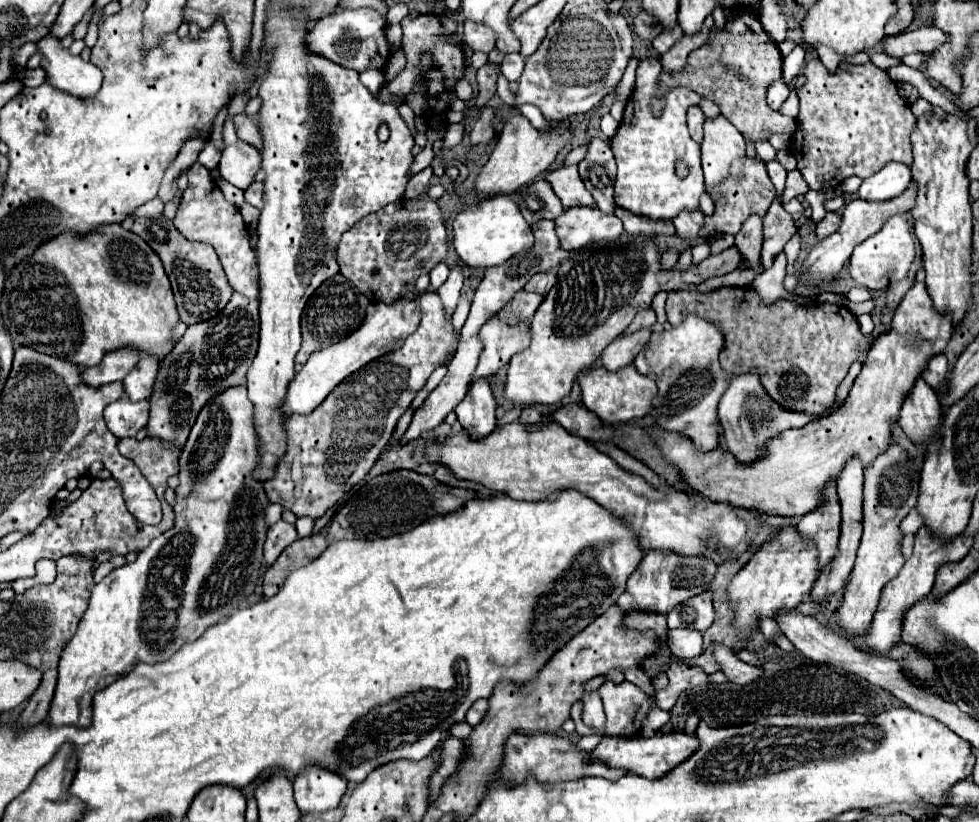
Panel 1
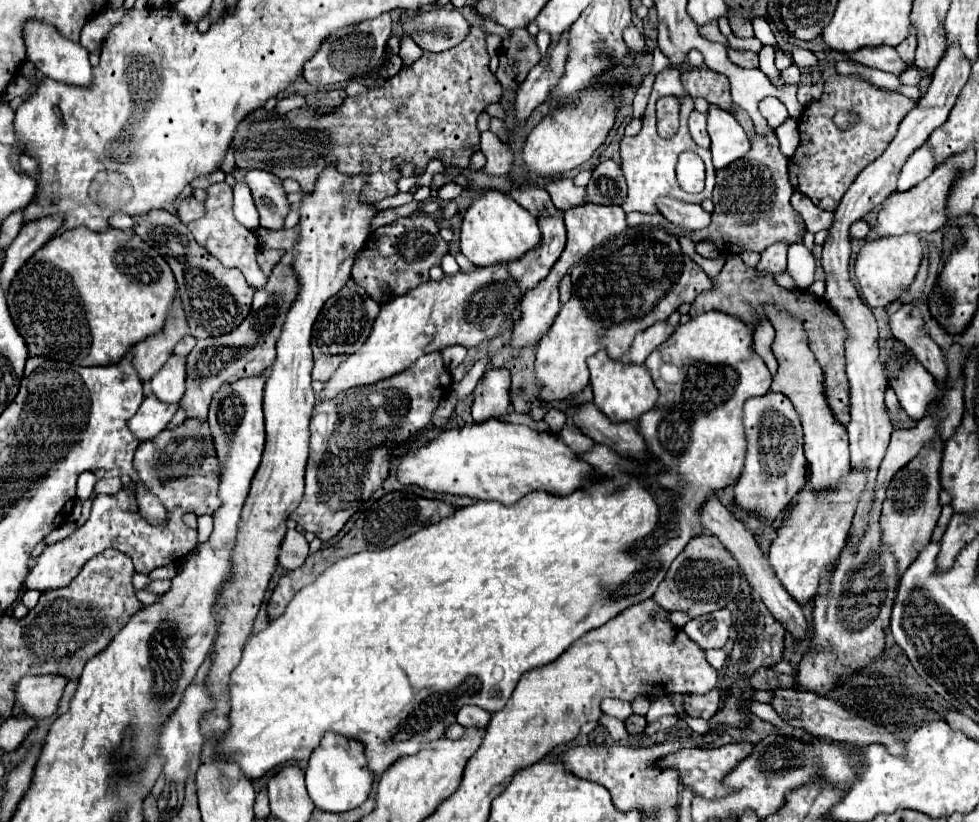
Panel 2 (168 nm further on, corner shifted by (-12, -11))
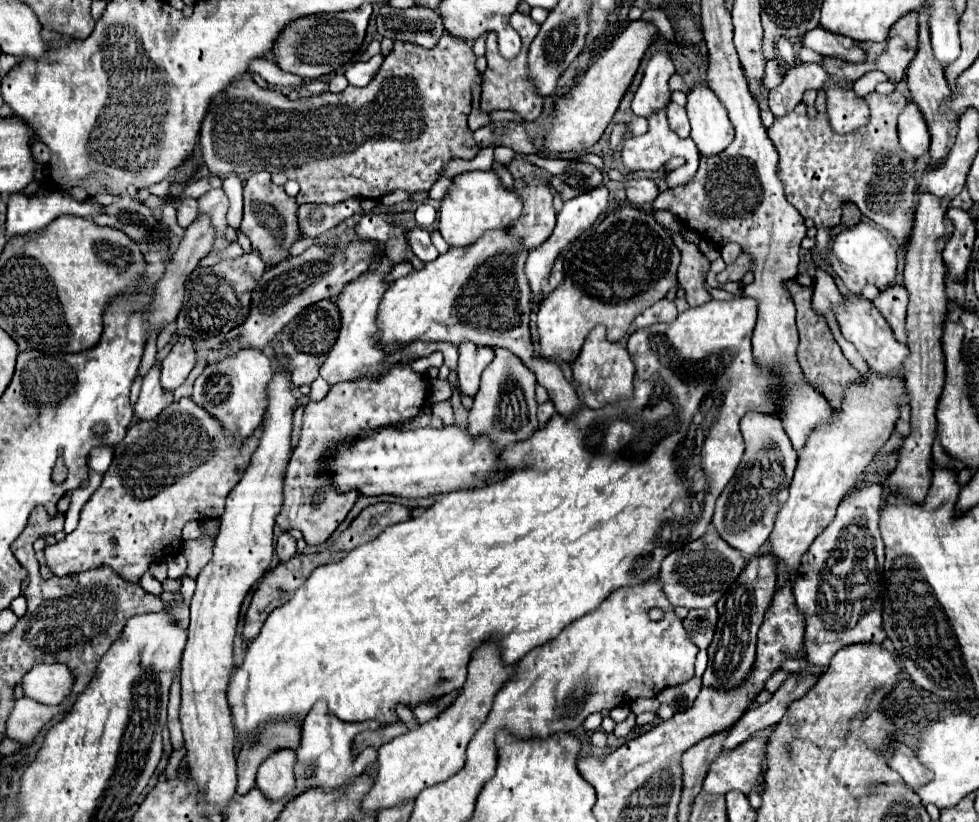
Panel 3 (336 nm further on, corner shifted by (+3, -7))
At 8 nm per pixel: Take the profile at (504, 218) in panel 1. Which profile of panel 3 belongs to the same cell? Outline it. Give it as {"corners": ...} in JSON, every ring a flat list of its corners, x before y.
{"corners":[[474,170,454,176,438,214,438,230,450,246,474,244,486,230,510,228,518,220,522,198,508,190,492,170]]}

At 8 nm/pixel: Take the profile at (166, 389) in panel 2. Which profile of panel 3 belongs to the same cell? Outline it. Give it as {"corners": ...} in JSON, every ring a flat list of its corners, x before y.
{"corners":[[180,336,172,346,172,352,162,360,160,382,166,390,176,390,192,372,196,364,196,348,192,338]]}

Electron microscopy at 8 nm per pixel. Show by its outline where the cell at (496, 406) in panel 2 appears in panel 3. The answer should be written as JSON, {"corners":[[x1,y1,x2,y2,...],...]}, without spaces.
{"corners":[[460,342,458,346,458,380,464,394,474,396,480,384,482,370,494,360,492,346,478,346,472,342]]}

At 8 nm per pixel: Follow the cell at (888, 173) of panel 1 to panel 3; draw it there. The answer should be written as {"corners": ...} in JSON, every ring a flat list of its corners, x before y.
{"corners":[[914,102,906,104,906,108,898,116,898,132,900,132,900,144,910,156,920,158,928,152,930,132,918,104]]}

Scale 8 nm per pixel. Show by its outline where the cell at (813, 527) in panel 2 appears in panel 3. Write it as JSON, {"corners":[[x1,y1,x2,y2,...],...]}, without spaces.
{"corners":[[868,370,868,374,860,374,858,378,858,382,844,390,840,410,834,410,828,422,812,430,798,456,788,502,778,512,776,526,770,534,770,550,788,570,798,570,802,554,834,520,846,490,854,486,878,448,892,436,900,418,900,406,908,404,908,390,900,376,884,376]]}

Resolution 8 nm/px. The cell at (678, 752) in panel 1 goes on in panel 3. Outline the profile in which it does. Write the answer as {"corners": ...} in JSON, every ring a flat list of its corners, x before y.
{"corners":[[754,736,732,752,720,752,718,760,708,770,704,790,712,794,726,794,730,790,750,794,754,788,762,788,762,772,766,768,766,744,766,736]]}

